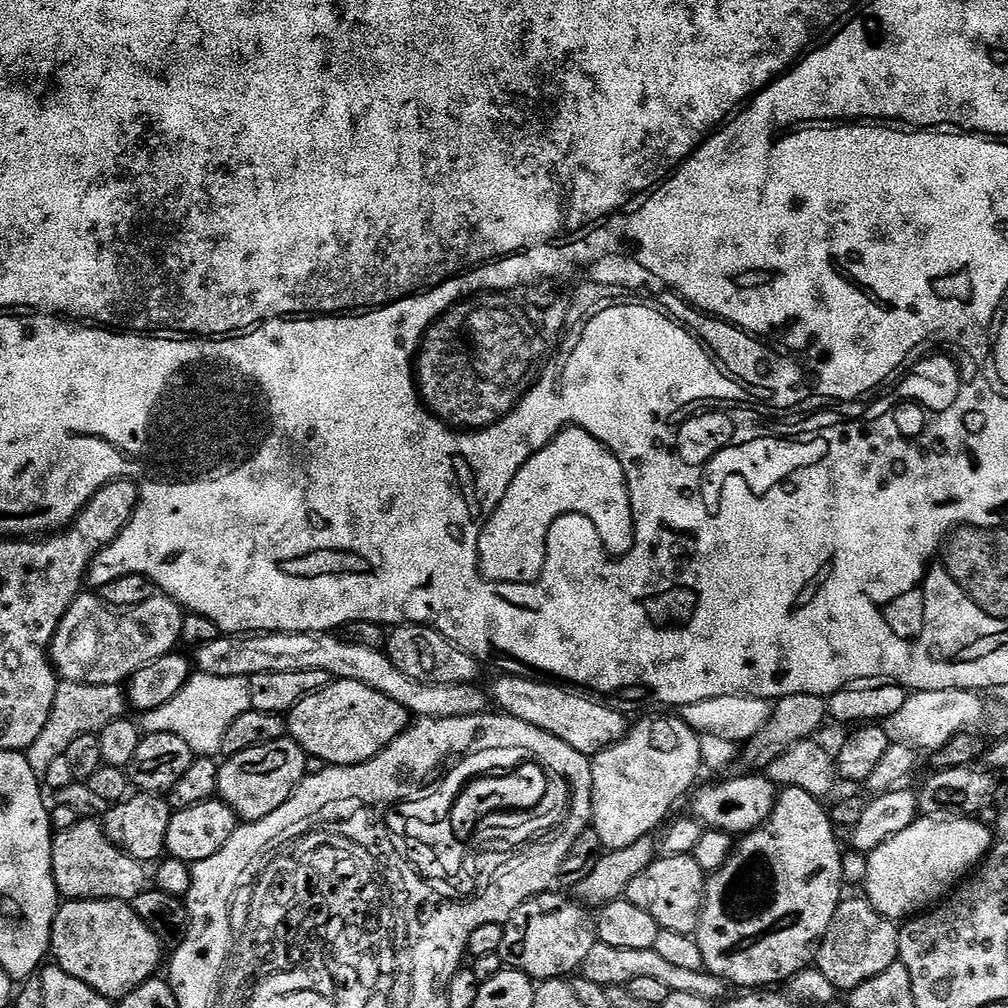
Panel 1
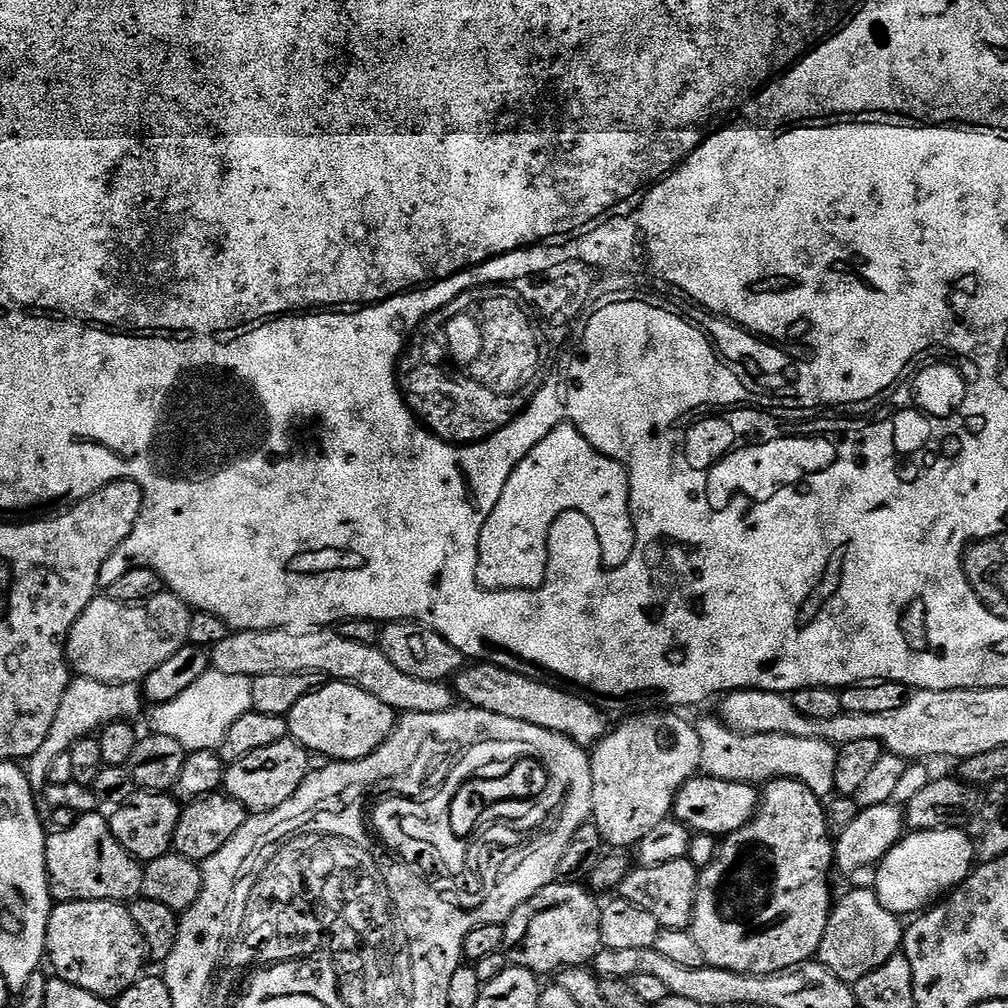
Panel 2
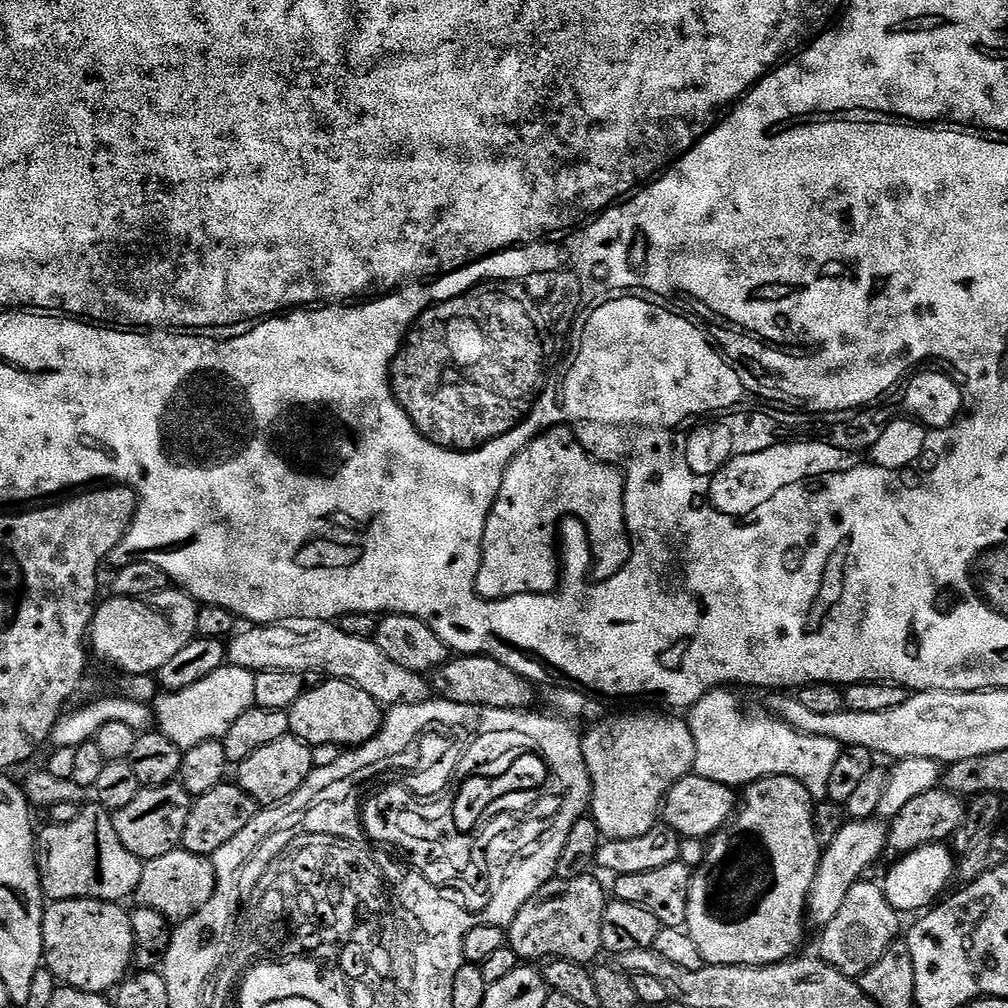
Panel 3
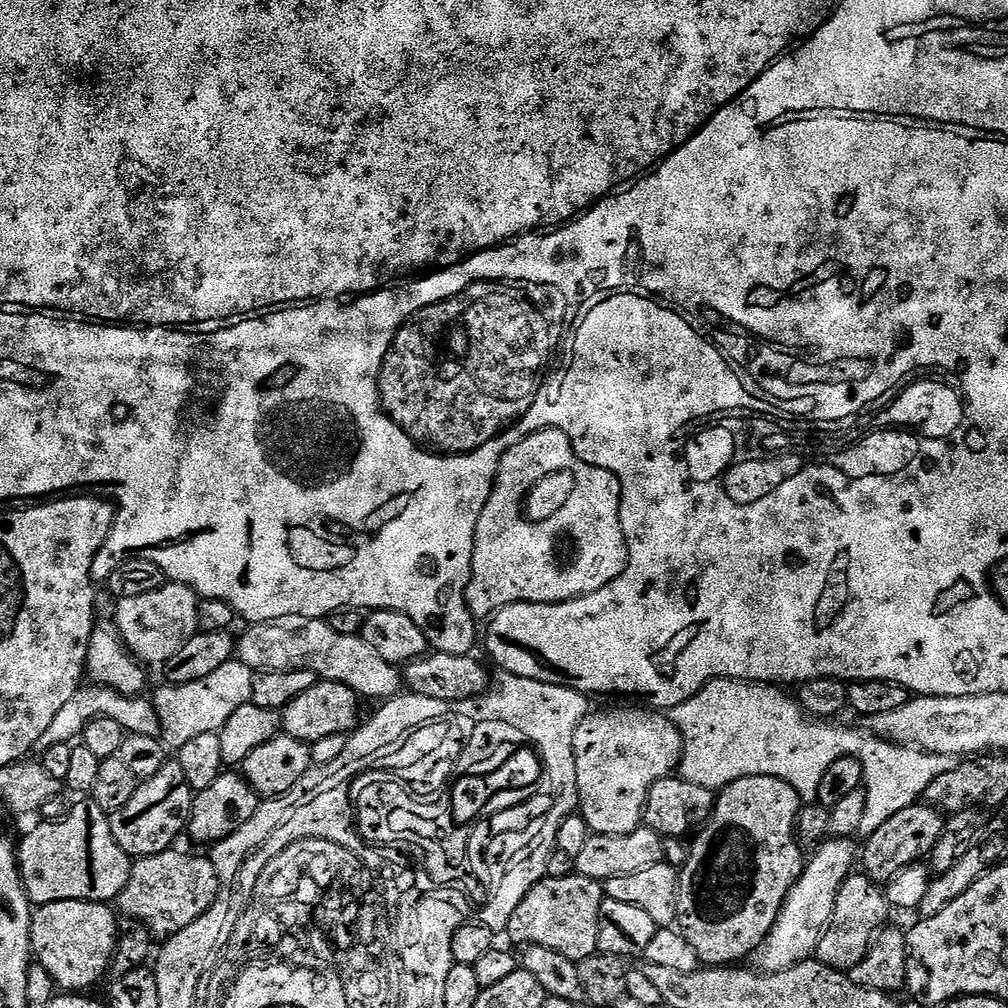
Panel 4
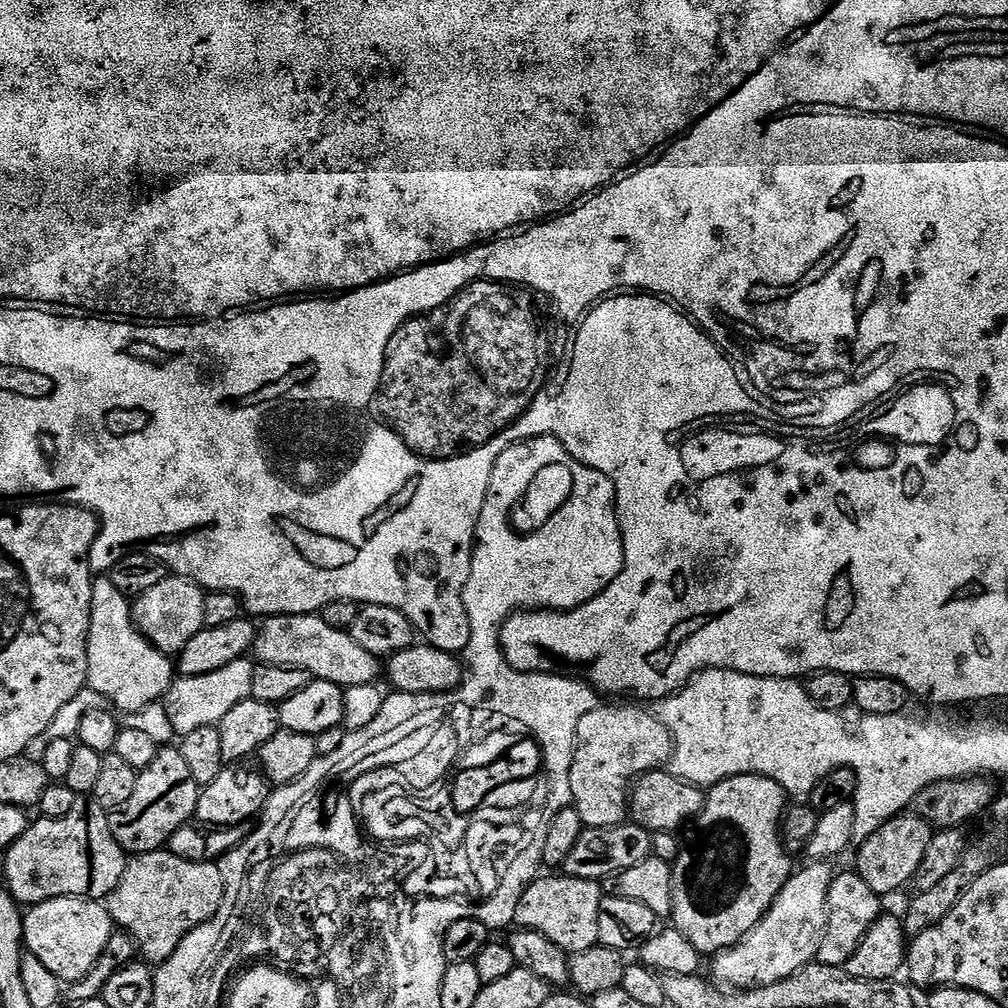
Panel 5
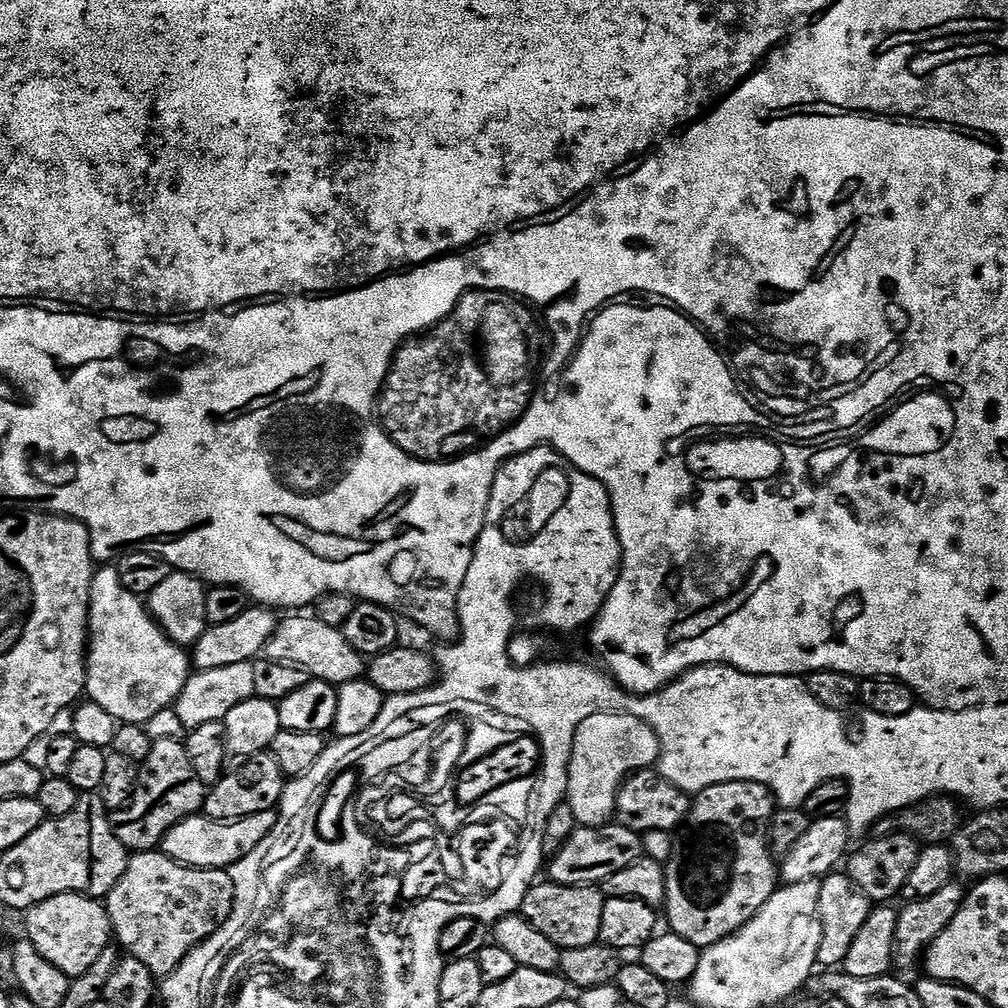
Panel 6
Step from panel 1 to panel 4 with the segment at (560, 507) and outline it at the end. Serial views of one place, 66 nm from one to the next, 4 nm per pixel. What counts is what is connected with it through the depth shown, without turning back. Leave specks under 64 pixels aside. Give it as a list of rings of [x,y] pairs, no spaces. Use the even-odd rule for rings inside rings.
[[[542,428],[538,432],[531,432],[529,436],[522,437],[514,447],[508,448],[504,457],[501,458],[500,469],[496,471],[496,482],[492,486],[492,493],[486,502],[486,506],[482,510],[482,514],[478,518],[478,526],[474,530],[472,573],[470,574],[470,582],[466,590],[468,609],[470,609],[473,616],[477,618],[483,618],[483,616],[485,616],[485,618],[491,618],[495,616],[501,608],[505,608],[507,604],[561,604],[564,600],[575,600],[577,596],[585,596],[591,592],[602,590],[602,586],[614,582],[614,578],[618,578],[626,570],[626,566],[628,565],[628,541],[629,537],[626,535],[624,521],[620,515],[620,483],[616,475],[605,468],[590,466],[586,462],[582,462],[582,458],[578,458],[578,454],[574,450],[570,438],[560,428]],[[554,468],[558,468],[558,472],[562,472],[562,468],[564,468],[564,472],[566,472],[568,468],[574,472],[574,482],[576,482],[576,486],[574,486],[574,492],[572,492],[572,496],[570,496],[570,502],[568,502],[566,508],[564,508],[560,514],[556,514],[550,522],[546,522],[546,524],[542,524],[542,526],[528,526],[528,524],[522,522],[522,518],[520,518],[520,514],[518,514],[520,498],[522,498],[524,490],[526,490],[532,482],[534,482],[534,488],[536,488],[536,484],[542,480],[542,476],[546,476],[546,472],[552,472]],[[563,536],[569,536],[569,538],[572,539],[572,557],[570,557],[565,564],[563,558],[559,556],[560,539],[562,539]]]

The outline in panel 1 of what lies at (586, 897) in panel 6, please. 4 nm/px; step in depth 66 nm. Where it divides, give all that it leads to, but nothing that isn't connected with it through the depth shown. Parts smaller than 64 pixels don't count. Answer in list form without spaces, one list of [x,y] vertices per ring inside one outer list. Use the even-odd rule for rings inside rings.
[[[559,891],[543,892],[530,898],[530,902],[522,902],[504,925],[500,959],[534,982],[562,980],[579,973],[586,962],[586,954],[598,943],[596,916],[579,900]]]

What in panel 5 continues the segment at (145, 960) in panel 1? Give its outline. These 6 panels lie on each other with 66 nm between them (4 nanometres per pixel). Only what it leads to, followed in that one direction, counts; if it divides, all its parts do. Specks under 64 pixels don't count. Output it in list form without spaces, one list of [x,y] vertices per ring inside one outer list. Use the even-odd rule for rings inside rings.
[[[67,896],[50,898],[41,904],[33,904],[24,912],[24,947],[50,974],[54,974],[65,985],[71,986],[83,976],[90,974],[93,967],[104,957],[108,943],[112,938],[114,925],[107,903],[90,900],[87,896]]]

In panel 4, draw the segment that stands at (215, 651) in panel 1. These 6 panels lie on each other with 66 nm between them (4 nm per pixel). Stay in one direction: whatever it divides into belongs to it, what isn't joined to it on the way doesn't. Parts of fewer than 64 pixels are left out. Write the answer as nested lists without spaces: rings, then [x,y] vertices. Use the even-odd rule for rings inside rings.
[[[327,619],[310,620],[301,623],[300,628],[287,628],[289,625],[284,622],[269,622],[266,624],[248,624],[245,632],[236,640],[235,659],[241,660],[246,666],[250,666],[253,673],[257,672],[289,672],[290,670],[306,670],[316,673],[320,680],[333,680],[339,684],[350,686],[357,696],[383,702],[391,700],[402,688],[402,672],[397,665],[386,662],[378,650],[373,650],[361,636],[350,634],[338,634],[328,625]]]

